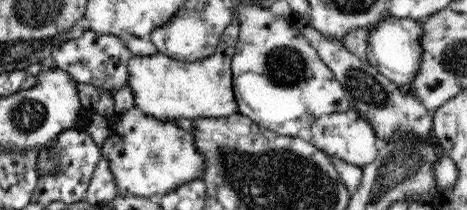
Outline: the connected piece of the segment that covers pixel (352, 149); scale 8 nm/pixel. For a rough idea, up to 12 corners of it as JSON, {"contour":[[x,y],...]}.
{"contour":[[355,109],[311,125],[314,147],[361,169],[379,137]]}

